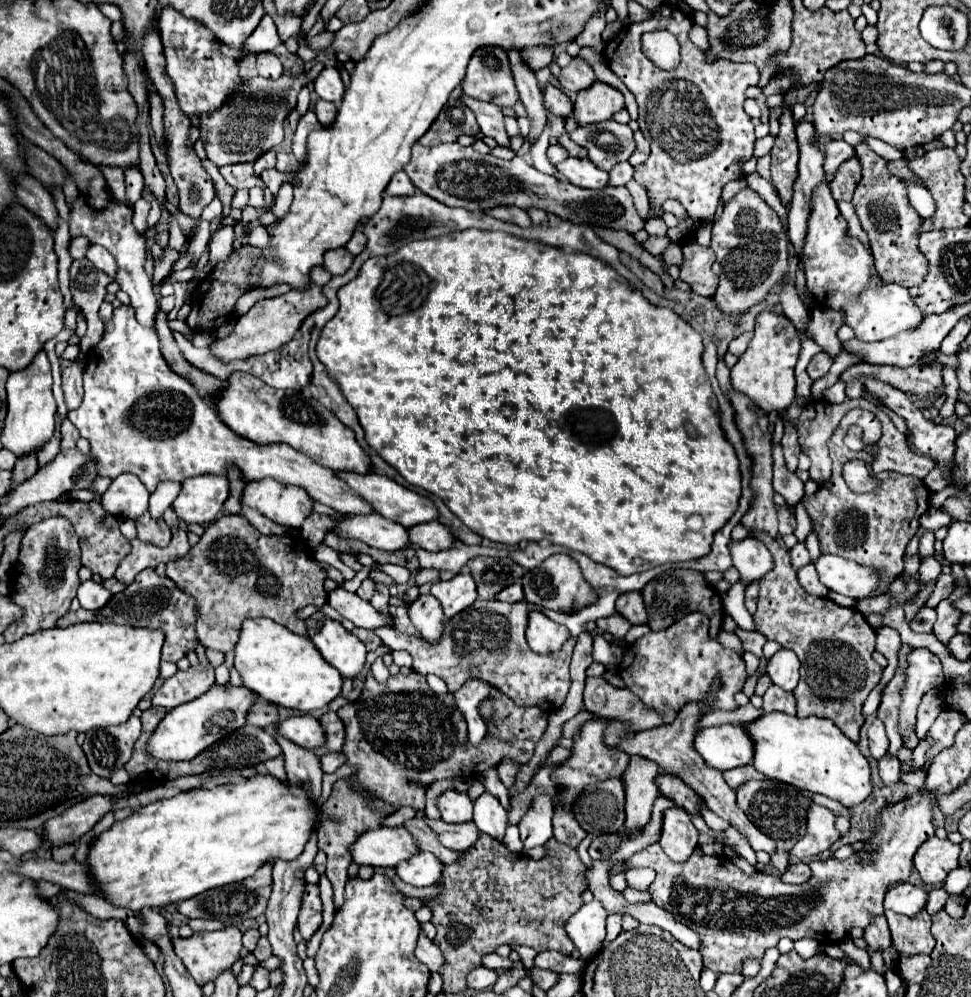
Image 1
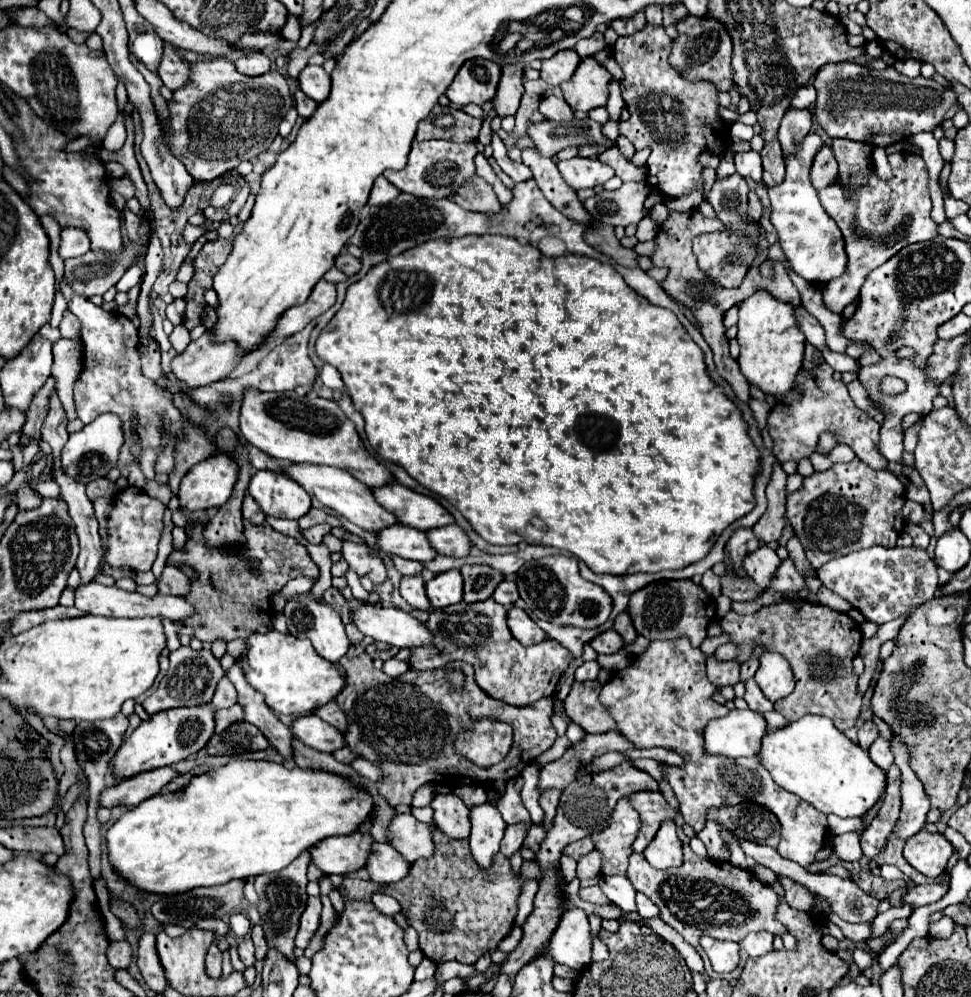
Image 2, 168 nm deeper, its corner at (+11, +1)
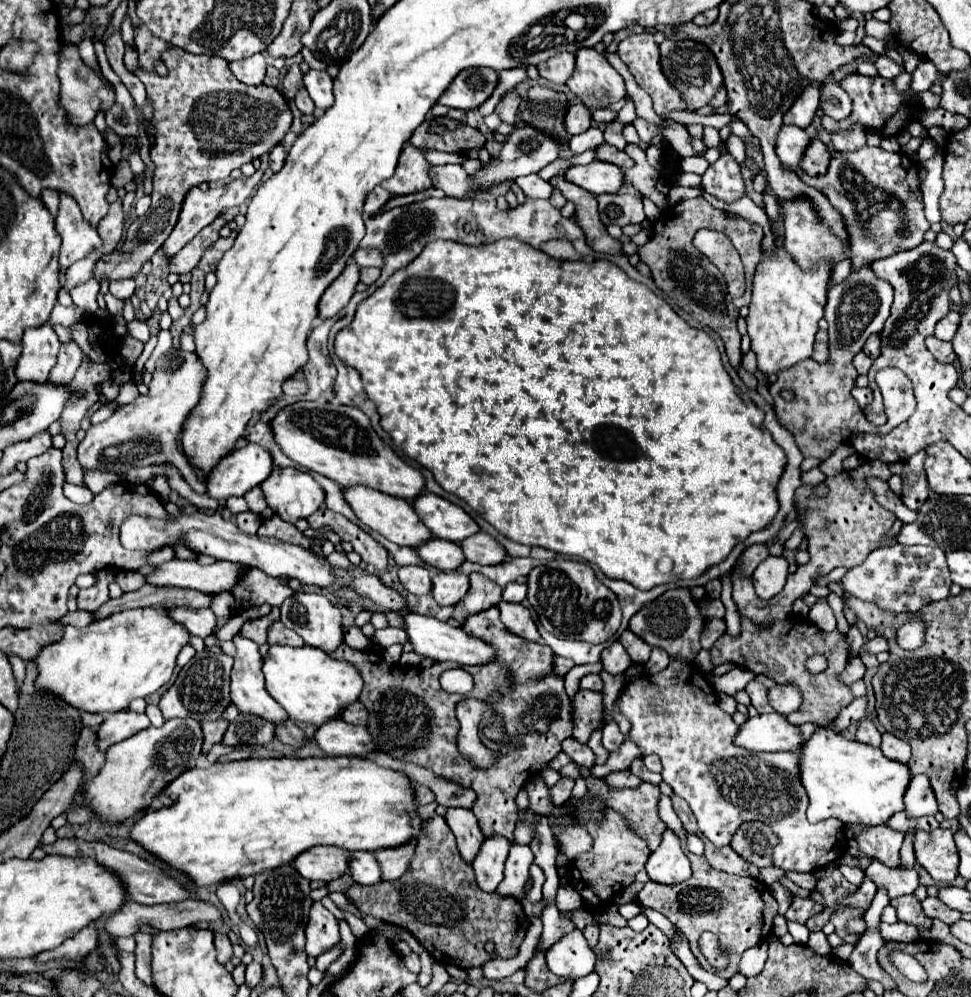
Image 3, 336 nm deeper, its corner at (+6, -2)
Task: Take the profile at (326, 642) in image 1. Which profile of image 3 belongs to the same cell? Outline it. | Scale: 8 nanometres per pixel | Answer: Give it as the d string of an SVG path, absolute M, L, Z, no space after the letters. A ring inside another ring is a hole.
M294 592L280 606L280 622L300 634L308 646L332 652L342 642L342 616L330 598L318 592Z

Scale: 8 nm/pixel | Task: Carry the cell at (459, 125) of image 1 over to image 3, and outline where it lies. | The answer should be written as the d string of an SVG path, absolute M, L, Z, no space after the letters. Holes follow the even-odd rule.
M428 116L412 134L410 142L416 148L434 148L444 152L468 152L474 148L482 148L486 138L476 128L470 128L458 120L448 116Z

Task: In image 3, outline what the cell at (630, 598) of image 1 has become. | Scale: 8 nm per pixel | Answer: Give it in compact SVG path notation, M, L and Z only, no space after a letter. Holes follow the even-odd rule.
M626 630L626 632L622 634L620 642L624 644L624 648L626 648L626 652L630 654L630 658L632 658L634 664L642 664L642 666L644 666L644 664L648 662L652 648L650 648L648 644L644 644L644 640L638 640L638 636L634 636L634 634L630 634L630 632Z

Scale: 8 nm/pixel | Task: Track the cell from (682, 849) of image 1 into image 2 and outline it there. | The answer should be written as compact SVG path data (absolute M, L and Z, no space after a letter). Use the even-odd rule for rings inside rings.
M669 819L661 823L661 829L657 831L655 839L647 845L643 855L657 869L669 869L681 865L683 853L681 853L681 841L677 837L675 821Z

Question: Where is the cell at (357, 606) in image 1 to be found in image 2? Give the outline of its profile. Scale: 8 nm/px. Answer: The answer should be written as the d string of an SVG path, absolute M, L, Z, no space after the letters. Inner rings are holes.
M363 603L357 609L351 609L351 621L363 635L395 645L399 649L425 645L431 641L431 633L425 629L425 625L421 625L415 617L397 607L385 609Z

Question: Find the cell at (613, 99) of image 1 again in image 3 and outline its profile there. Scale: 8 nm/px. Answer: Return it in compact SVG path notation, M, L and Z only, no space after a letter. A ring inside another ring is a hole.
M594 48L576 52L576 68L566 84L590 110L606 108L626 96L622 76Z

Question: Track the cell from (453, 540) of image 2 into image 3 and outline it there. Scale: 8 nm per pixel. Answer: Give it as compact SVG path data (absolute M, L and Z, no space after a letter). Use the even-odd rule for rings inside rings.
M478 532L464 542L460 542L466 560L476 562L476 564L502 564L506 560L506 548L494 540L486 532Z

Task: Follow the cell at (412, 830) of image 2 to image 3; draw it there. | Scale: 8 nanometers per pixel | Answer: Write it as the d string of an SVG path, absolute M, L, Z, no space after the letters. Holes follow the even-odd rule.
M416 840L404 844L402 848L386 848L374 852L374 858L378 860L382 870L382 880L398 880L406 872L410 860L414 858L414 848L416 848Z

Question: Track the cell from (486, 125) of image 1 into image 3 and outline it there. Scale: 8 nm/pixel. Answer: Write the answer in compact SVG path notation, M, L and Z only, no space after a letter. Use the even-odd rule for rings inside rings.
M532 174L532 178L522 178L522 180L516 180L516 184L524 190L526 196L530 198L544 198L548 200L550 194L554 192L554 188L550 186L550 182L542 180L538 174Z

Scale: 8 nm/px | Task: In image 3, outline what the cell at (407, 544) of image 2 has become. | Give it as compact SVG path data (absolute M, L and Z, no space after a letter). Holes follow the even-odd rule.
M432 538L430 542L418 546L418 554L422 560L438 570L456 570L466 560L462 548L456 542Z

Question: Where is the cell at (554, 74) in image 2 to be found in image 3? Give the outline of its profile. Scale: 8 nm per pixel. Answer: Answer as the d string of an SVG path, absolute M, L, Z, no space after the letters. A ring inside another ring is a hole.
M558 52L558 56L552 56L550 60L536 66L540 77L546 78L554 84L564 84L574 70L574 54L570 52Z

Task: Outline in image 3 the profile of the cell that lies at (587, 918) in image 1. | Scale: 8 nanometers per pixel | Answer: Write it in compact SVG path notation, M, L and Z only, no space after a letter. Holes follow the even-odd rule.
M574 930L546 952L546 964L556 976L578 980L594 970L594 952L584 934Z

